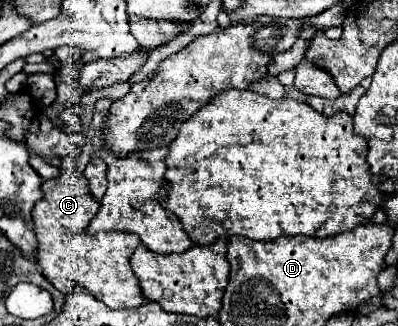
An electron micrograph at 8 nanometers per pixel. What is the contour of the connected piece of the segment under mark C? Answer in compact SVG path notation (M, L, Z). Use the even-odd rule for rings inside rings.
M60 169L60 177L44 181L42 191L44 197L32 209L38 241L34 263L42 269L42 275L64 295L70 295L80 285L110 309L140 307L144 299L130 267L130 255L140 245L140 239L132 237L132 233L84 233L90 217L96 217L100 203L92 197L86 177L78 169Z

